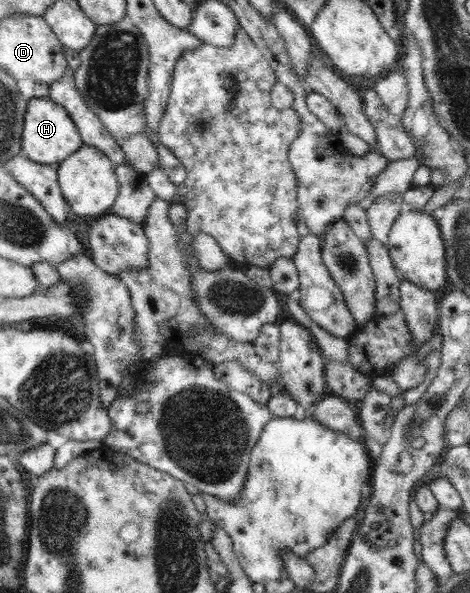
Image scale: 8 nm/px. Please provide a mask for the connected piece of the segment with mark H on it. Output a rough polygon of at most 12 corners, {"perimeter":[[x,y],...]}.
{"perimeter":[[28,101],[21,153],[56,166],[82,147],[66,109]]}

